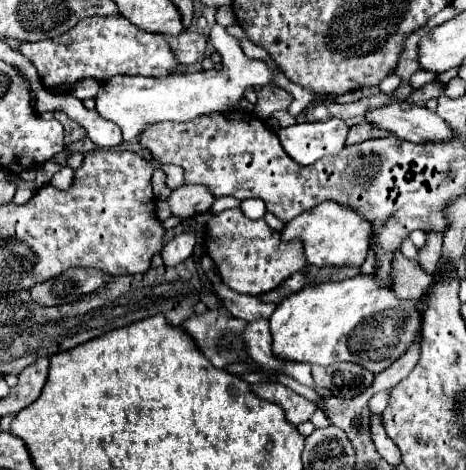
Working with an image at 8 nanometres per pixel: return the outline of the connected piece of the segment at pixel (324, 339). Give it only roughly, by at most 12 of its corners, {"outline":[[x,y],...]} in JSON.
{"outline":[[376,275],[308,285],[272,313],[286,361],[372,373],[422,315]]}

